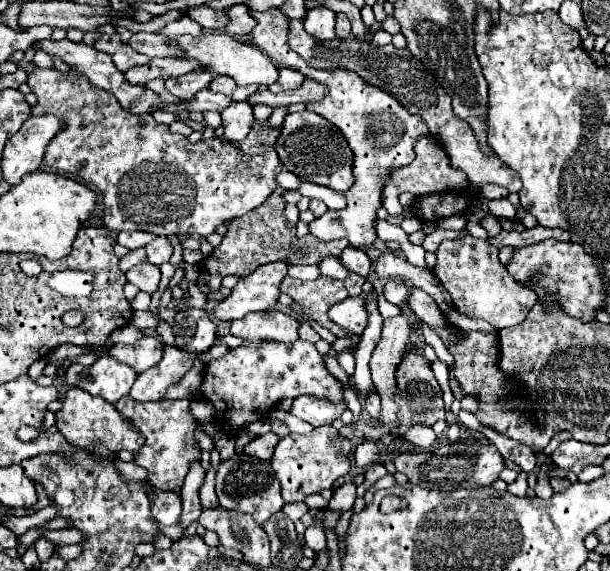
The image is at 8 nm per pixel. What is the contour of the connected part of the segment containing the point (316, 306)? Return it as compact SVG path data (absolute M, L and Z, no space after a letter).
M286 275L280 285L280 291L290 295L294 301L298 301L306 309L308 315L312 315L322 327L330 329L336 337L348 337L348 331L344 331L340 325L332 323L328 317L328 309L334 303L348 297L348 291L342 281L324 277L324 275L320 275L314 281L302 281L302 279L294 279L294 277Z

